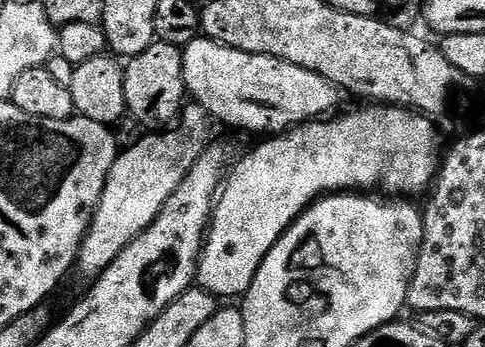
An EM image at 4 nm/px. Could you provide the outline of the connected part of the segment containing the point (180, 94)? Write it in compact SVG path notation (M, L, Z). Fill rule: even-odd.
M153 42L149 45L149 49L145 49L145 53L132 55L126 60L123 76L125 77L125 99L130 118L135 118L141 126L147 127L143 129L171 129L180 122L185 104L189 99L183 72L183 53L180 48L168 43Z

